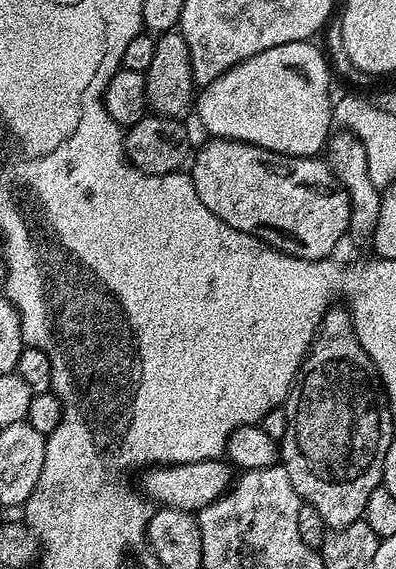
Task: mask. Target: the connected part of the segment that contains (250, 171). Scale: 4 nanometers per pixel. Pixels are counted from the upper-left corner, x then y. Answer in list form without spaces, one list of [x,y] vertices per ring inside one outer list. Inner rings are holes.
[[[212,138],[197,154],[195,151],[190,162],[190,173],[198,200],[202,200],[202,204],[206,204],[218,220],[230,224],[230,228],[254,235],[292,257],[318,260],[331,257],[338,242],[347,235],[352,215],[348,193],[327,161],[319,157],[299,158],[249,142],[236,142],[232,138]]]

